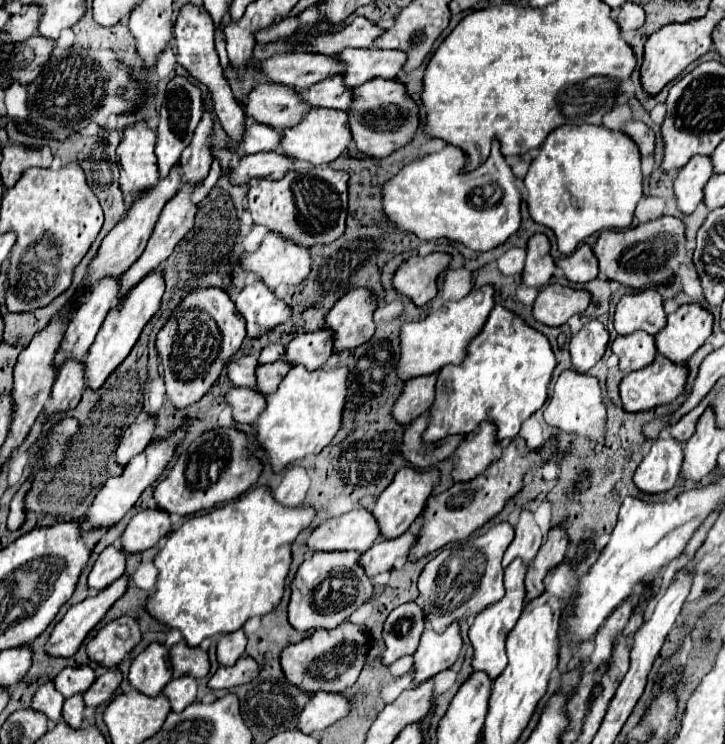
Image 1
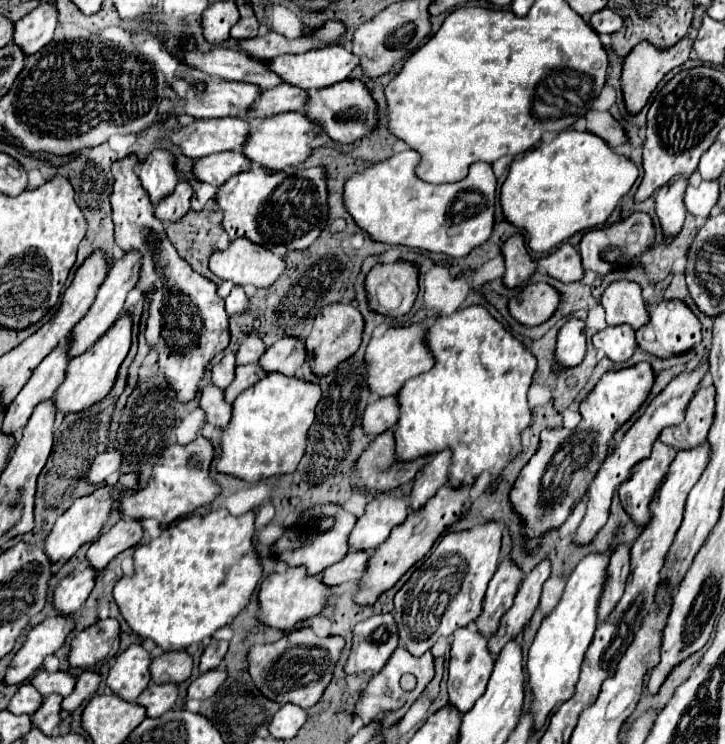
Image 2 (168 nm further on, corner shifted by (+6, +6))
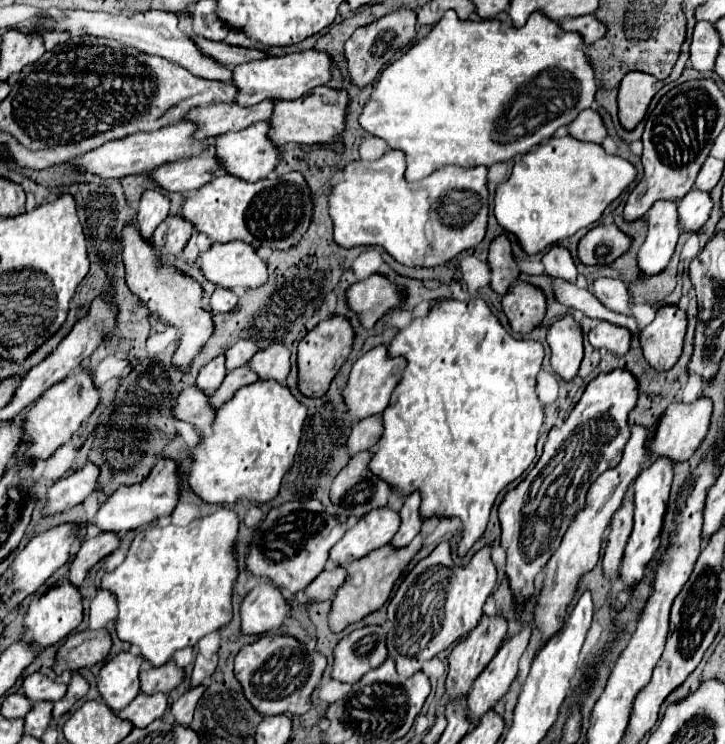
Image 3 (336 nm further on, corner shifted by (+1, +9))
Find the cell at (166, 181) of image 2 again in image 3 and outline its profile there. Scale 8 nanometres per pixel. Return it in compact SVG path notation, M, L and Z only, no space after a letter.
M145 191L137 209L137 227L145 241L153 237L153 231L169 215L169 201L157 191Z

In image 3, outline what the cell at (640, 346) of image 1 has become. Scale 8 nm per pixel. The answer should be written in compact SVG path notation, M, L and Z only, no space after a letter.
M597 323L591 331L589 331L589 343L595 349L607 349L615 355L623 355L629 351L631 347L631 337L627 329L617 329L615 325L609 323Z

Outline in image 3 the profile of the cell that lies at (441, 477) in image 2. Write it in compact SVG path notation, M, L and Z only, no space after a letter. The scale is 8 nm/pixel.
M411 493L411 497L405 499L403 509L399 511L401 525L399 525L397 533L395 533L393 539L391 539L391 545L393 545L395 549L401 549L401 547L409 545L411 539L419 533L419 529L421 529L421 517L417 517L417 507L419 507L419 503L421 503L419 493Z

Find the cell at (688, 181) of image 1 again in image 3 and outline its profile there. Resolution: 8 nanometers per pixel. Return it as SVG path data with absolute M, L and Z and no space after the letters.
M657 201L647 213L647 239L637 253L637 265L645 277L661 273L679 239L677 229L677 205L673 201Z

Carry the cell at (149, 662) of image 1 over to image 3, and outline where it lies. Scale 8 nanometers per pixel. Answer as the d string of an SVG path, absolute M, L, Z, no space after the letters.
M119 653L101 667L97 691L111 711L121 711L139 695L139 667L141 657L131 653Z

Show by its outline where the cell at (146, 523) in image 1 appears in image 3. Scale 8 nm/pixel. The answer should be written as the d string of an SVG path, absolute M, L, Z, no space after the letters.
M99 533L87 541L81 543L81 549L77 551L75 559L69 563L69 581L71 585L79 587L81 581L87 577L89 569L103 559L105 555L109 555L113 549L117 549L119 539L115 533Z

